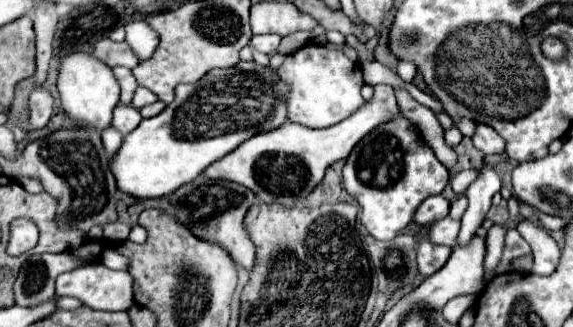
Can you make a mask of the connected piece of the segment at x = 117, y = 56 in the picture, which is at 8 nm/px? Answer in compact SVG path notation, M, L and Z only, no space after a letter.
M101 39L93 49L93 57L103 61L107 67L121 65L121 67L133 69L139 63L139 59L135 59L133 51L129 51L129 45L125 41L115 43L111 39Z

